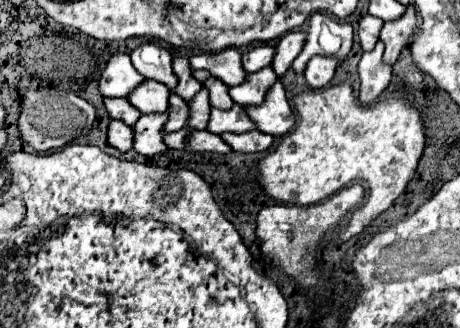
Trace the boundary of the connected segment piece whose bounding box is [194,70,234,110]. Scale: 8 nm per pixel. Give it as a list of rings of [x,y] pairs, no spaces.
[[[194,70],[194,76],[210,90],[210,102],[214,108],[220,108],[220,110],[232,108],[234,100],[228,96],[228,86],[222,80],[208,76],[208,72],[204,72],[204,70]]]

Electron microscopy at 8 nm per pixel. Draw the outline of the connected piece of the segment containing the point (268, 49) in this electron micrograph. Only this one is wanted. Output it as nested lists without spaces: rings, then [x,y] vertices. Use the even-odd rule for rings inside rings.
[[[262,44],[262,46],[254,46],[254,48],[248,48],[242,52],[242,64],[244,64],[244,70],[246,72],[258,72],[266,66],[272,64],[272,56],[274,56],[274,46],[270,44]]]

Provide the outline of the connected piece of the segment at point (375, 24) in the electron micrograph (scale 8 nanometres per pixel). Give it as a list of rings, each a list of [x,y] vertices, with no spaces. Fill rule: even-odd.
[[[364,16],[362,18],[360,28],[358,28],[358,38],[360,38],[360,44],[362,44],[364,50],[372,50],[374,48],[374,44],[378,42],[382,24],[384,22],[380,18],[374,18],[374,16]]]

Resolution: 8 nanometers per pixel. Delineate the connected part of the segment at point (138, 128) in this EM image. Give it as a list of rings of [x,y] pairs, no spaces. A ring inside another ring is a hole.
[[[144,114],[134,124],[134,150],[144,156],[164,154],[170,148],[164,144],[164,124],[168,114]]]

